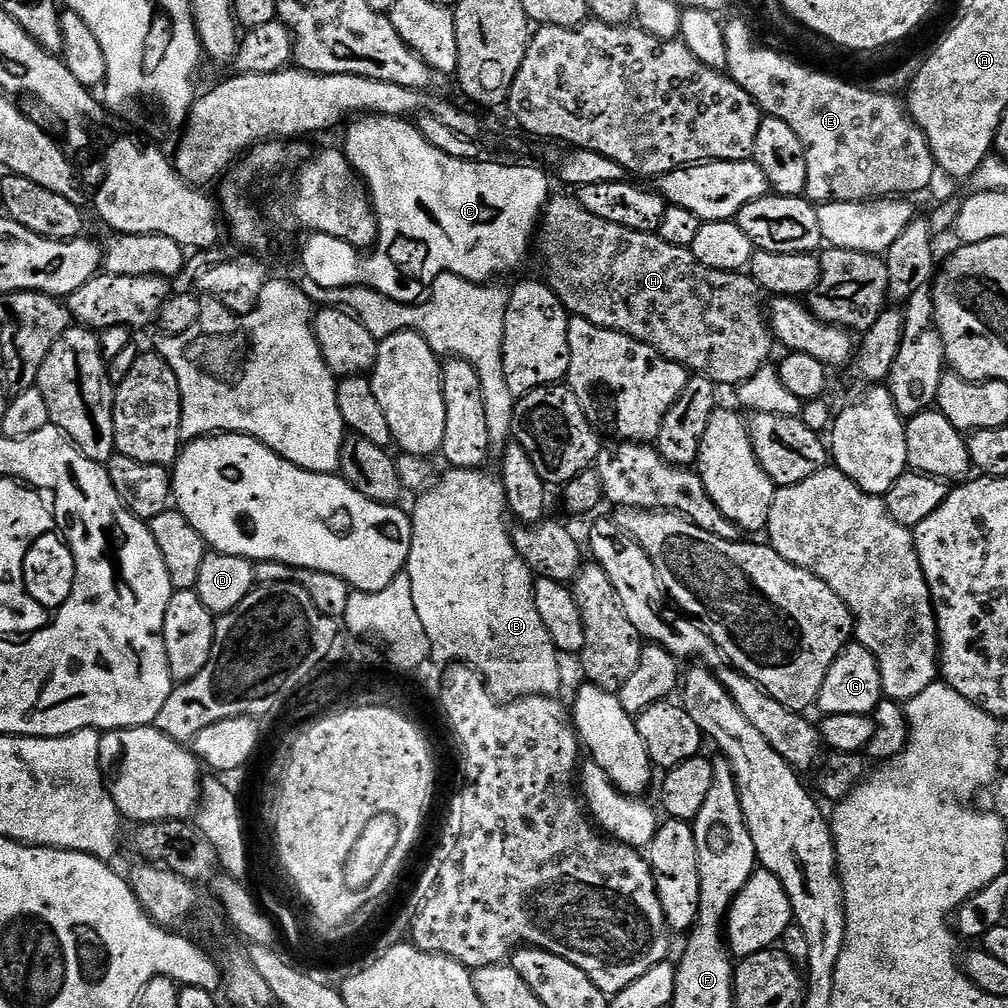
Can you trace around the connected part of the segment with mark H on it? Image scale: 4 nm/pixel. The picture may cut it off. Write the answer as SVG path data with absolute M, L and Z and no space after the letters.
M553 195L544 205L544 214L538 221L534 237L534 252L535 255L536 252L540 255L540 264L544 267L544 273L542 273L544 283L554 290L554 294L564 303L564 308L569 314L586 318L590 322L594 322L594 326L609 328L635 340L641 340L643 344L649 344L654 350L658 350L658 354L670 358L670 362L678 362L682 367L687 368L689 373L708 376L717 386L745 384L750 378L754 378L754 374L758 374L758 370L765 368L771 361L768 359L772 356L772 344L774 345L772 326L768 323L765 305L763 303L760 305L761 289L757 288L751 275L744 272L710 270L706 266L702 266L702 262L698 262L698 258L694 258L691 250L670 246L670 242L666 242L655 232L639 232L630 230L626 226L614 226L614 222L606 222L603 218L590 214L590 210L586 210L580 205L579 199L575 195Z

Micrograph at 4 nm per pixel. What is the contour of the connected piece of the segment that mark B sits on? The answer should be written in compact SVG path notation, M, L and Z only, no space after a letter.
M449 467L447 469L448 473L444 477L437 479L435 483L431 485L427 490L419 493L415 497L416 505L410 508L410 515L412 518L412 541L410 542L410 554L408 555L408 567L406 569L408 577L410 578L410 587L414 589L414 610L418 610L418 619L422 621L422 627L426 630L426 638L430 638L432 643L432 655L431 659L441 660L444 666L451 665L453 662L459 662L461 664L468 665L469 668L476 669L481 676L484 677L488 689L491 690L492 695L497 698L519 698L522 696L550 696L555 697L557 695L556 691L560 688L560 660L562 660L561 653L556 651L554 642L550 638L550 630L546 630L546 625L542 623L542 617L538 614L538 606L534 606L534 590L532 589L534 583L534 577L532 571L526 566L526 562L518 554L518 550L514 546L512 541L512 534L509 525L504 525L504 516L506 520L506 513L508 512L508 503L506 502L506 494L504 493L504 488L500 485L500 477L495 471L484 472L483 467L479 468L453 468Z

